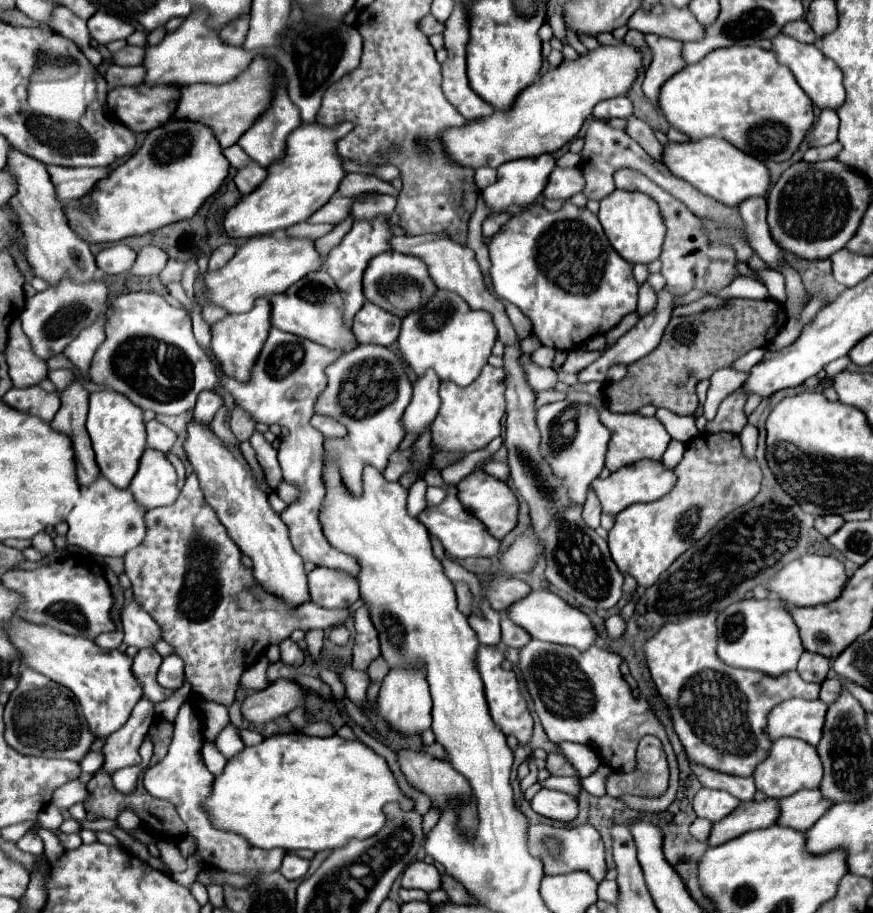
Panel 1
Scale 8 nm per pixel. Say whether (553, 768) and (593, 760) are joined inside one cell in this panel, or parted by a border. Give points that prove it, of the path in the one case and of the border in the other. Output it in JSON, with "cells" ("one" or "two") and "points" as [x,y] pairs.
{"cells":"two","points":[[558,750],[560,750],[560,752],[563,753],[563,755],[574,765],[574,768],[578,769],[579,777]]}

